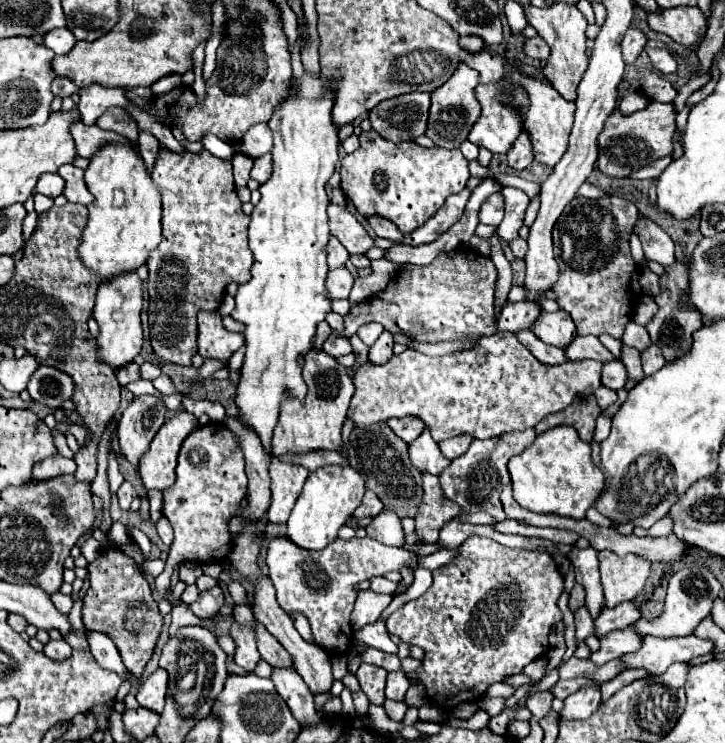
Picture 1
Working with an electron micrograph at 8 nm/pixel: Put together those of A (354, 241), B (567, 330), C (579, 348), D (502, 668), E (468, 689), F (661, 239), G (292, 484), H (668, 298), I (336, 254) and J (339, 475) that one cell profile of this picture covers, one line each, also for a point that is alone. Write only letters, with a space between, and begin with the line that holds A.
A
B
C
D E
F
G
H
I
J

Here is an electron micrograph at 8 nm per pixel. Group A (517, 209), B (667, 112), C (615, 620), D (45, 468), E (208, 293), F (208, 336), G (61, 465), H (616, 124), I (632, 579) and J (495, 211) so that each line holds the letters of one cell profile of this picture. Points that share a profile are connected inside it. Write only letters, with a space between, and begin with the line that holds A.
A
B H
C
D G
E
F
I
J

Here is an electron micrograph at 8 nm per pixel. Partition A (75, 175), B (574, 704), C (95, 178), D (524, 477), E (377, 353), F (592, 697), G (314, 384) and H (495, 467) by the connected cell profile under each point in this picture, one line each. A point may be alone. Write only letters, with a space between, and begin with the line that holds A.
A
B F
C
D
E
G
H

